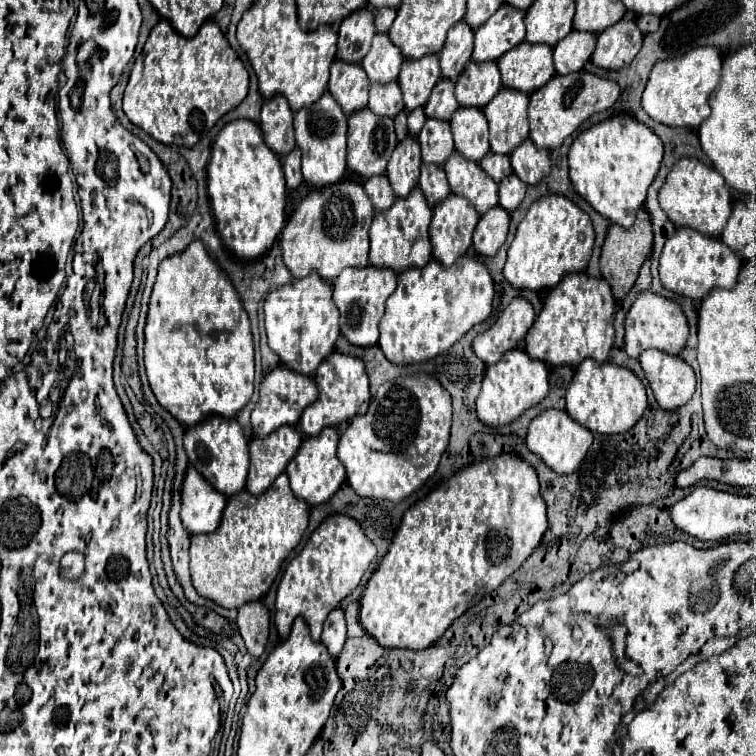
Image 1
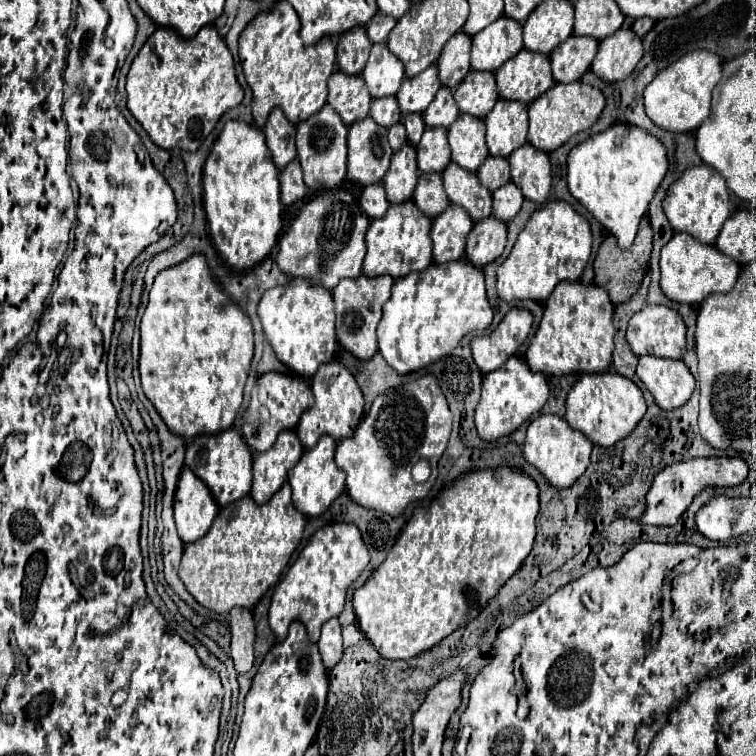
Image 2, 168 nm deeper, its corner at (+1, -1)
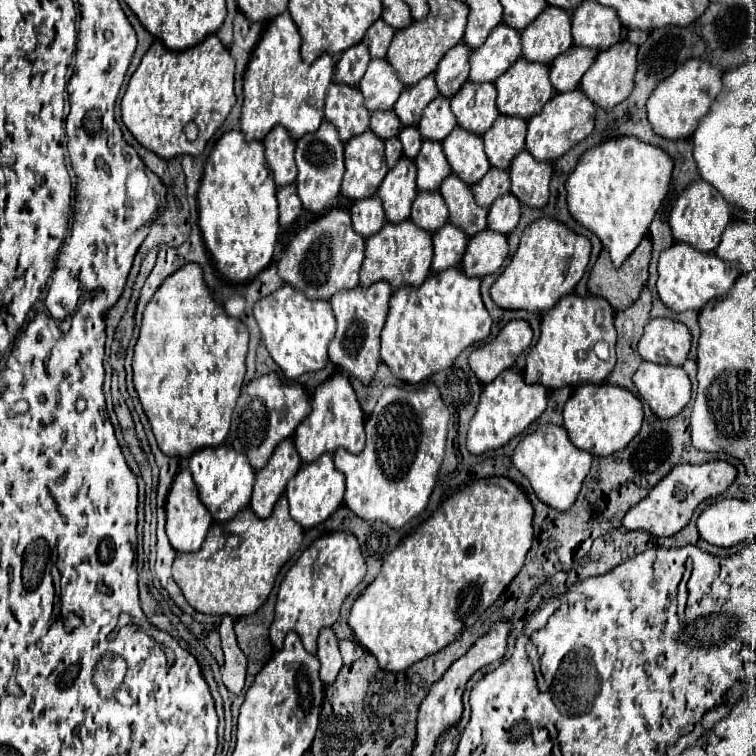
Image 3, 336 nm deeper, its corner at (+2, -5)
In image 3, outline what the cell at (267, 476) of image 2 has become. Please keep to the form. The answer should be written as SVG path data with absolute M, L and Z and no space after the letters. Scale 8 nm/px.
M291 439L281 441L273 451L273 457L265 465L265 469L257 471L255 489L251 495L251 509L257 517L269 517L275 501L283 495L287 481L301 467L301 457L297 457L297 449Z

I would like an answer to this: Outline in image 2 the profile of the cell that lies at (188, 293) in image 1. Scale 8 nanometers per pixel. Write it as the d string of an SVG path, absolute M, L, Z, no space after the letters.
M192 255L156 275L140 331L142 389L170 433L196 437L230 429L250 371L252 325L216 285L204 255Z

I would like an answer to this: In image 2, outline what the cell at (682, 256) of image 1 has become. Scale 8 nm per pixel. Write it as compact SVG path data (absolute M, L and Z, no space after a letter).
M674 233L674 237L662 247L660 257L660 287L662 293L676 303L702 303L712 293L728 293L738 279L738 263L726 257L712 245L704 245L688 233Z

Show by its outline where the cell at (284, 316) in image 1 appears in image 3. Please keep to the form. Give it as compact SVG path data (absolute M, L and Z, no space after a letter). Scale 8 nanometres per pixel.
M285 285L275 293L259 299L253 313L269 355L289 379L301 377L309 371L319 371L327 365L327 347L335 335L335 315L329 301L311 301L305 297L305 293Z

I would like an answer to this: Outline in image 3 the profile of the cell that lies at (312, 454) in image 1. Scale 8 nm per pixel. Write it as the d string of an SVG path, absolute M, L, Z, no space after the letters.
M331 453L321 455L317 461L309 465L303 465L297 471L297 475L287 483L287 491L285 491L291 507L291 517L303 529L323 523L343 503L343 493L345 493L345 475L339 469L335 469Z

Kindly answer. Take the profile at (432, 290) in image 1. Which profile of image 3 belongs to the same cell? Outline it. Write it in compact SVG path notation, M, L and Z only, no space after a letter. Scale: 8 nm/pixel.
M449 267L449 269L441 271L441 273L433 271L433 273L423 281L423 285L419 285L419 289L397 289L397 291L393 291L393 297L391 297L391 303L389 303L387 321L385 321L385 327L383 327L383 331L381 331L381 359L383 359L383 363L391 369L391 373L393 373L397 379L401 379L401 381L405 381L405 383L419 383L419 381L431 377L433 373L451 367L451 363L457 359L457 355L459 355L463 349L467 349L469 345L473 345L473 343L477 343L477 341L483 341L485 337L491 335L491 323L493 323L493 321L491 321L491 317L489 317L489 313L487 313L487 309L485 309L485 305L483 305L479 285L481 285L481 281L479 281L477 277L467 277L459 267Z

